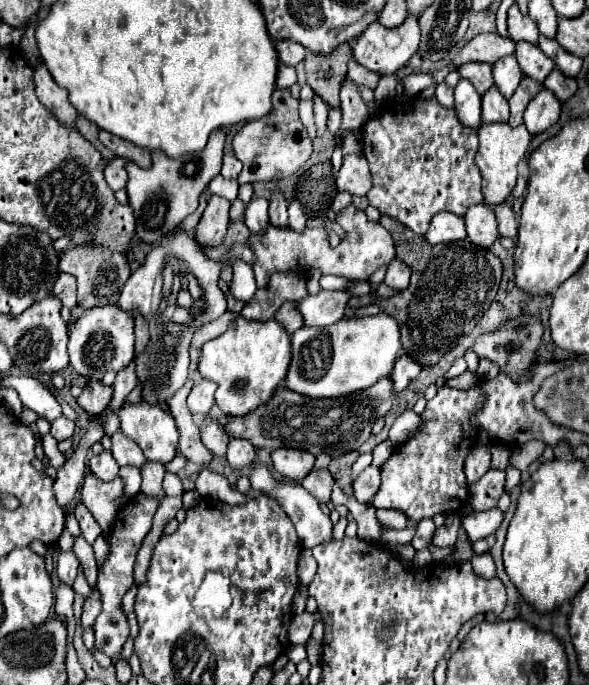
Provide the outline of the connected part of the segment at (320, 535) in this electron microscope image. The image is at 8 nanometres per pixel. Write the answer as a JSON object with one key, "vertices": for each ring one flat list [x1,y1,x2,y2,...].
{"vertices":[[255,466,255,468,251,470,251,486,253,486,253,490,265,492,267,496,271,496,273,500,277,500,277,502,285,508,287,516,293,520,293,524,295,524,295,528,297,528,297,536,299,536,299,542,301,542,303,548,315,548,317,544,329,540,333,524,331,524,329,516,325,516,325,514,321,512,319,500,317,500,309,490,305,490,301,484,297,484,297,482,295,482,295,484,293,484,293,482,277,484,265,466]]}

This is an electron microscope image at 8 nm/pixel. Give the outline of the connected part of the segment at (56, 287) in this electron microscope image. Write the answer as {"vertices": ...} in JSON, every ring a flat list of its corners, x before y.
{"vertices":[[59,272,57,274,57,280,53,284,53,292,55,296,61,298,61,302,69,308,75,306,75,294,77,294,77,282,75,282,75,276,67,274,67,272]]}

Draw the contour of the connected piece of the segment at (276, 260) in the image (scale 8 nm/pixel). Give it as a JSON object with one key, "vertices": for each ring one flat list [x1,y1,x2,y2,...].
{"vertices":[[353,204,349,208,345,208,345,212,341,212,341,216,337,216,337,224,341,224,347,232,347,238,339,242,337,248,331,248,327,238,327,232,323,228,307,228,305,232,295,232,291,228,267,228,265,236,251,236,249,246,253,248,257,262,253,264,253,272,255,272,255,280,257,280,257,288,265,288,269,282,269,276,273,272,313,272,319,270,321,274,333,274,333,276,343,276,347,280,367,280,379,266,387,266,393,258,395,258,395,244,391,234,379,224,379,222,371,222,363,210,355,208]]}

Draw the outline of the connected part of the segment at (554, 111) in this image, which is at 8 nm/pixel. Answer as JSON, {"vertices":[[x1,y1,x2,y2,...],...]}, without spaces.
{"vertices":[[543,88,529,102,529,108,525,110,525,126,531,134,539,134,549,126,553,126,559,120,559,114,561,114,561,102,553,96,553,92]]}

